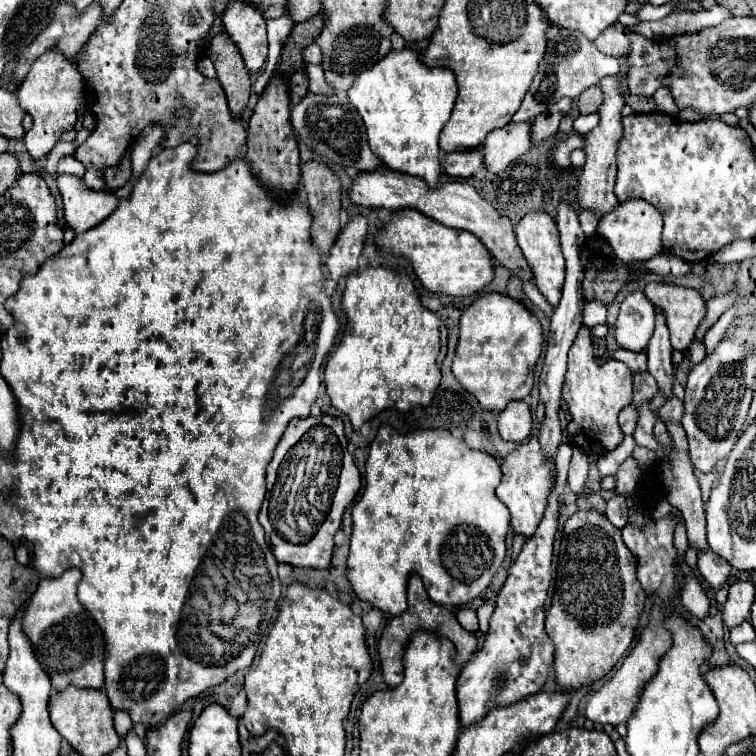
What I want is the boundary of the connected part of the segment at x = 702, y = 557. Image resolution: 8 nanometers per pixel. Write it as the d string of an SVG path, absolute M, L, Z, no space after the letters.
M713 551L699 553L697 567L699 567L699 573L703 575L703 579L713 589L721 589L727 583L729 575L731 575L731 569L733 569L725 559L721 559L719 555L715 555Z

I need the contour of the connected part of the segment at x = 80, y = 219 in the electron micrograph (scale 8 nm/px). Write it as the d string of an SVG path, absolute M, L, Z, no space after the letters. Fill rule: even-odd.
M57 175L57 189L63 199L65 227L71 227L75 235L99 225L119 205L113 193L93 191L77 175Z

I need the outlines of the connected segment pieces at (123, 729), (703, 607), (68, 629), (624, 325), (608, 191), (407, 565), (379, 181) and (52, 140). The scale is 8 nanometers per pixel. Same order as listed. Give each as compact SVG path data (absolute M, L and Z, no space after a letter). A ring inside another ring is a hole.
M125 709L115 711L115 731L123 737L129 729L131 729L131 717L129 717L129 713L125 713Z
M691 573L691 581L685 581L685 591L681 593L681 603L691 615L705 615L709 613L709 597L705 595L699 577Z
M69 569L61 577L41 579L23 619L23 629L33 643L35 655L49 673L55 691L63 691L67 685L101 689L105 683L105 641L99 625L95 625L89 611L77 599L81 577L83 573L79 569Z
M631 291L623 303L615 325L617 345L629 351L643 351L655 329L653 303L643 291Z
M609 75L601 79L601 89L603 89L603 103L599 109L601 121L599 125L585 135L585 153L587 161L583 167L583 173L579 177L579 203L581 207L595 209L599 215L605 215L615 209L617 197L613 193L615 189L615 175L617 175L617 141L621 141L623 125L621 125L621 109L625 107L625 91L623 91L623 77L621 75Z
M383 425L369 447L363 495L353 505L347 579L357 597L389 615L399 615L408 607L405 589L411 571L423 579L429 599L441 605L459 607L483 593L507 555L507 533L511 529L509 509L495 495L499 481L497 459L485 451L469 449L451 431L417 429L401 435L391 425Z
M381 165L377 169L377 173L361 173L353 181L353 189L349 191L349 197L357 205L365 205L365 207L373 207L373 209L385 207L385 209L397 211L401 207L411 207L411 209L417 209L443 225L471 231L493 253L493 257L503 267L507 267L513 275L529 275L531 277L529 263L521 257L521 249L517 249L511 219L501 215L489 201L485 201L475 191L475 187L471 187L465 181L449 181L449 183L443 183L435 189L429 189L429 185L425 181L421 181L413 175L397 173L397 171L389 169L387 165Z
M55 49L45 51L27 73L17 89L19 105L33 117L33 129L25 133L23 141L33 159L43 159L59 141L61 133L71 131L77 123L77 109L85 103L83 77L69 57L61 57Z

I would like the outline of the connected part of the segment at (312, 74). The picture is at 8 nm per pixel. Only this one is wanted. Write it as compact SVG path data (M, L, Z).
M307 65L305 69L309 73L309 91L311 93L321 93L321 95L333 95L335 93L335 89L325 79L323 67L319 67L319 65Z

